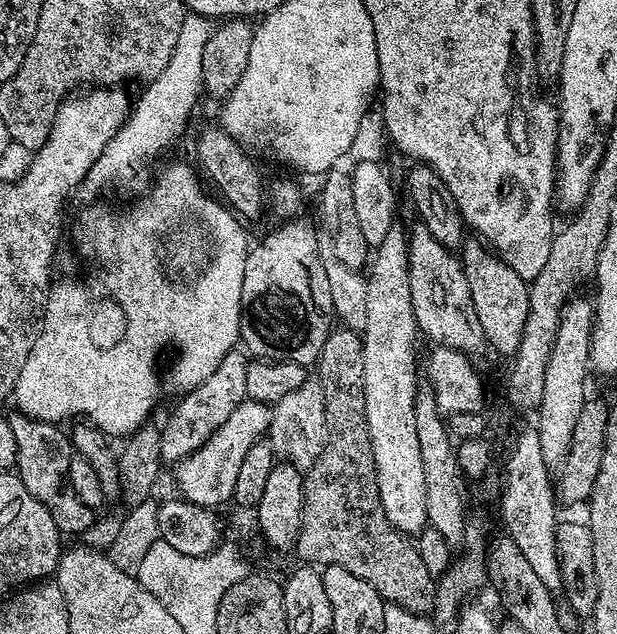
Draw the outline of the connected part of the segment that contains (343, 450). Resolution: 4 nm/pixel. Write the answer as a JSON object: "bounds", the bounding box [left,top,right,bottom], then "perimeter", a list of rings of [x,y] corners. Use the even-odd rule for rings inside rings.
{"bounds":[296,327,435,614],"perimeter":[[[335,327],[320,350],[317,368],[316,379],[322,384],[329,440],[314,464],[304,472],[304,510],[296,545],[296,553],[302,559],[299,561],[306,566],[344,566],[344,570],[352,570],[356,578],[364,578],[364,582],[368,582],[368,586],[372,586],[372,590],[376,590],[376,594],[380,594],[387,605],[398,605],[406,611],[430,614],[433,610],[435,577],[431,576],[428,566],[424,566],[424,558],[420,558],[415,541],[407,533],[396,530],[392,522],[388,522],[388,514],[384,514],[384,506],[380,502],[380,486],[376,482],[372,442],[364,410],[361,335],[353,328]]]}

